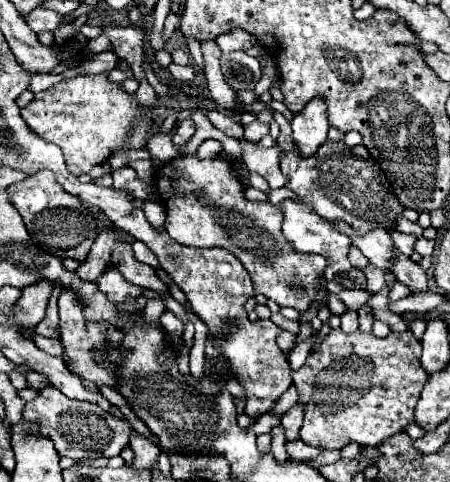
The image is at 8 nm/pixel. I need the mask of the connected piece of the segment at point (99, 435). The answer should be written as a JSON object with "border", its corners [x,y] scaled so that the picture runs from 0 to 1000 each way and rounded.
{"border":[[[124,805],[89,809],[89,822],[58,838],[53,867],[80,871],[89,880],[89,900],[116,909],[129,942],[160,954],[267,946],[267,938],[289,925],[293,913],[293,892],[276,871],[222,851],[213,838],[156,830]]]}

